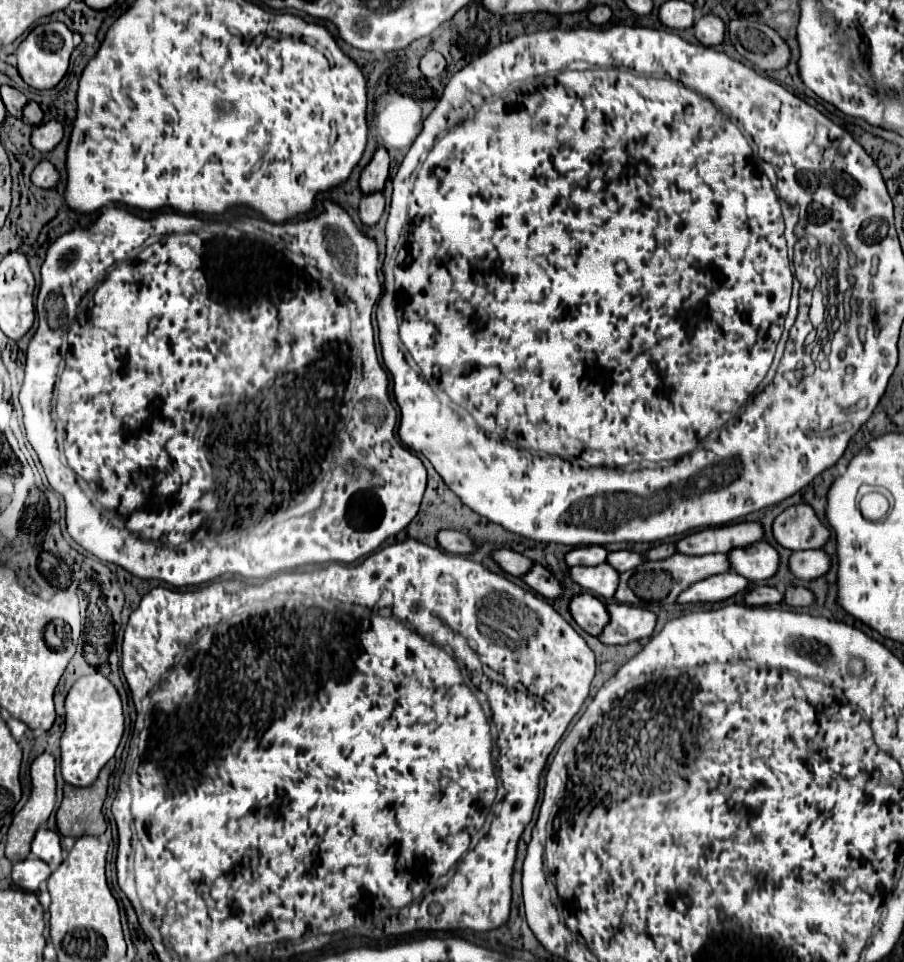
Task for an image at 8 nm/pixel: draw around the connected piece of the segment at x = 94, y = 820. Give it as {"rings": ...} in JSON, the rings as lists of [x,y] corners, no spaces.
{"rings":[[[112,762],[102,770],[98,782],[86,788],[64,786],[64,800],[56,812],[56,824],[62,836],[100,836],[106,830],[102,816],[102,804],[106,798],[108,776],[112,772]]]}

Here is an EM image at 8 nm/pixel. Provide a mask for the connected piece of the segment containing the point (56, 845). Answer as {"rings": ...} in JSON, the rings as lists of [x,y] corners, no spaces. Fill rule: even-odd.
{"rings":[[[40,828],[32,840],[32,854],[44,860],[52,870],[56,870],[62,862],[60,836],[48,828]]]}

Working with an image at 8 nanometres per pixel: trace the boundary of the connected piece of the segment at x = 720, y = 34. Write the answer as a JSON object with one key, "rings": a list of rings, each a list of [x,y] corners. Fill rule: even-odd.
{"rings":[[[706,14],[694,24],[694,36],[704,46],[716,46],[724,40],[724,22],[718,16]]]}

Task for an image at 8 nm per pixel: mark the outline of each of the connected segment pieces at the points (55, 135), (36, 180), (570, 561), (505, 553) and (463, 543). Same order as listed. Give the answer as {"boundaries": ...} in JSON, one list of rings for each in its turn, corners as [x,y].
{"boundaries":[[[[50,120],[50,122],[34,126],[34,130],[32,130],[32,146],[36,150],[40,150],[40,152],[50,152],[62,140],[62,136],[64,136],[62,124],[58,124],[56,120]]],[[[42,160],[32,170],[32,176],[30,178],[32,178],[32,184],[36,184],[40,188],[52,188],[58,182],[58,172],[56,172],[56,168],[48,160]]],[[[580,546],[570,550],[564,556],[564,562],[568,566],[598,566],[606,560],[606,554],[604,546]]],[[[500,548],[500,550],[494,550],[492,552],[492,560],[508,574],[512,576],[522,576],[530,566],[532,562],[528,558],[524,558],[522,554],[516,554],[512,550],[506,550],[506,548]]],[[[440,530],[436,534],[436,540],[438,540],[440,548],[450,554],[470,554],[474,550],[472,540],[456,530]]]]}

